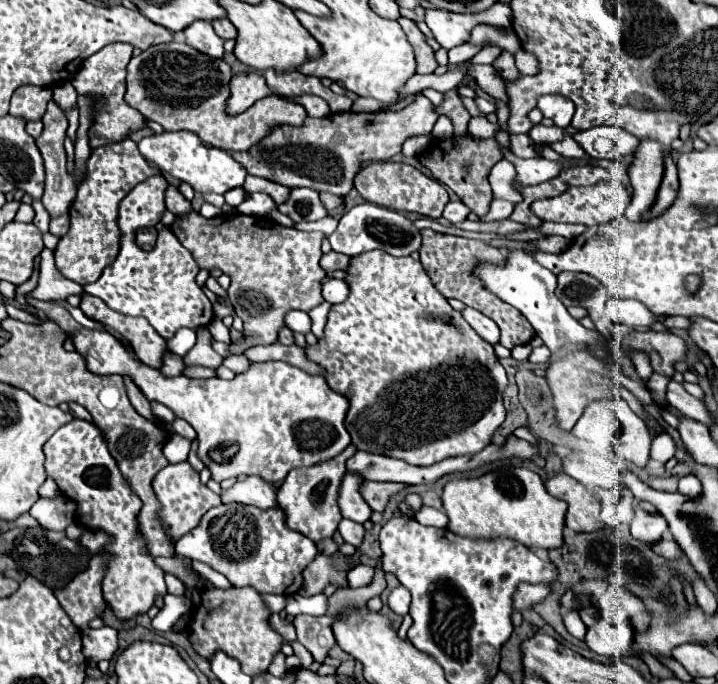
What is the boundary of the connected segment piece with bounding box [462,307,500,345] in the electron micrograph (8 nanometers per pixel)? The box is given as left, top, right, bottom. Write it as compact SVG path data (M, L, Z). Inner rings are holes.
M466 307L464 311L462 311L462 317L474 327L474 331L482 337L482 339L486 339L488 343L498 343L498 325L490 319L490 317L486 317L484 313L480 313L478 309L472 309L472 307Z

